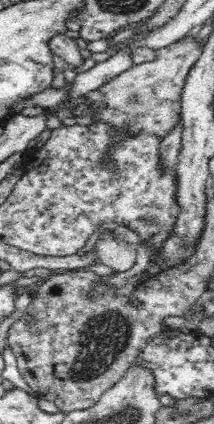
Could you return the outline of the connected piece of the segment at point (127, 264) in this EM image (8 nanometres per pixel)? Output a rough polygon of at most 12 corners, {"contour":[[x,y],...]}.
{"contour":[[103,234],[98,261],[116,273],[136,260],[135,245]]}

